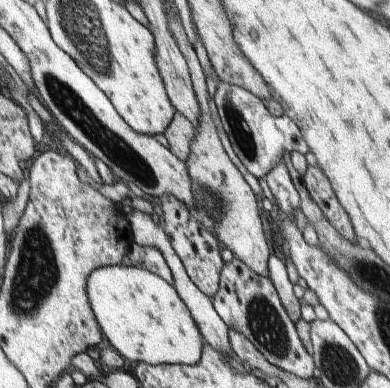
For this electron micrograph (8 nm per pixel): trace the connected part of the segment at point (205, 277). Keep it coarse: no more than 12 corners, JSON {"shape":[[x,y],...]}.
{"shape":[[174,195],[158,196],[162,229],[204,295],[224,265],[216,235]]}

